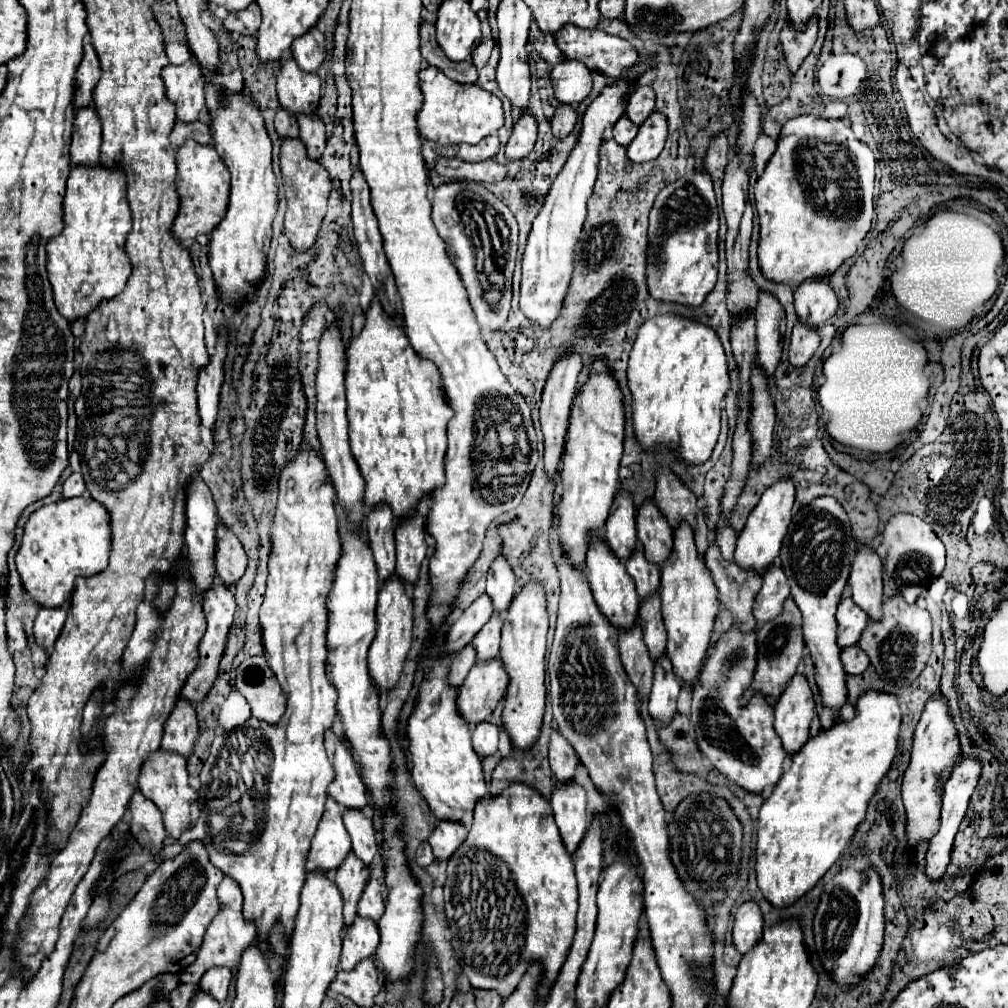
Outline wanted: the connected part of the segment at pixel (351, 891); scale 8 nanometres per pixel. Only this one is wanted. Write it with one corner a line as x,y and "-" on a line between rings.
350,851
346,855
346,861
342,861
342,865
336,869
334,881
340,887
342,897
344,897
346,925
350,925
356,915
356,903
362,895
362,889
364,889
368,877
370,877
370,869
366,869
366,865
362,865
362,861
358,861
358,857
354,857
354,851

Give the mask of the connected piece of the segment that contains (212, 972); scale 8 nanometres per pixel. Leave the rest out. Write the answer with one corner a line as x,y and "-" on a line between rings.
210,967
202,979
200,979
200,985
202,985
202,991
210,993
214,999
222,1001
228,993
228,985
230,985
230,979
232,979
232,971
226,969
226,967

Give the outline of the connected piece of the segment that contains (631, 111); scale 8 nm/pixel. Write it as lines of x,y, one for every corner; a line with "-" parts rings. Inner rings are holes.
638,85
638,89
634,89
634,93
630,95
626,115
630,117
630,121
640,125
654,111
654,105
656,105
654,89
650,85

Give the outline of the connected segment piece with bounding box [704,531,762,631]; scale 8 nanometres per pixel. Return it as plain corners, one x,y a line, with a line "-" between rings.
714,531
710,533
710,549
706,549
704,559
714,575
720,603
724,603
728,611
732,611
734,621
744,631
754,629
756,619
752,617
752,603
762,585
760,575
754,573
754,569
742,569
736,561
726,561
718,549

